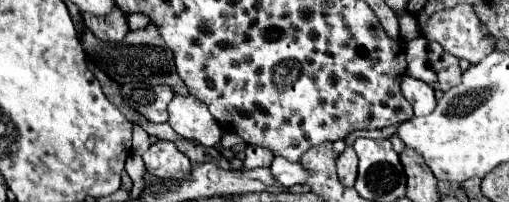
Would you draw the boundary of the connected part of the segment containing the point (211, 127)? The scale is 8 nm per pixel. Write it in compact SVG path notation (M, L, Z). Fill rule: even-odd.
M175 95L169 103L169 125L185 139L213 147L221 141L221 125L195 95Z

